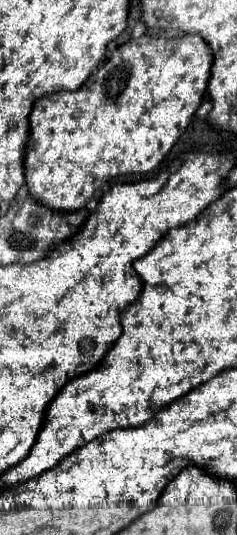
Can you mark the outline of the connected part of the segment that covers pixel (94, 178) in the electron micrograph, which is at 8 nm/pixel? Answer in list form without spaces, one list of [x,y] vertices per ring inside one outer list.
[[[142,35],[136,41],[120,45],[78,91],[60,91],[38,99],[28,117],[30,137],[24,153],[24,175],[30,197],[44,207],[48,205],[48,209],[70,213],[84,209],[114,175],[150,173],[160,167],[200,107],[210,67],[210,47],[198,35],[182,35],[176,39],[150,39]]]

